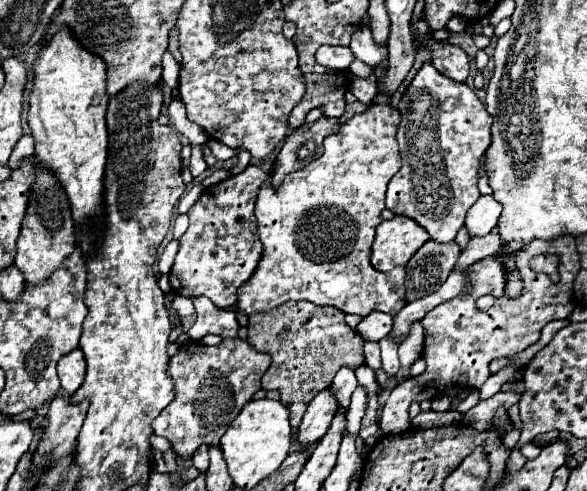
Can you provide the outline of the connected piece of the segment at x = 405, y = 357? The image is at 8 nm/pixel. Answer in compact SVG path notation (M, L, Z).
M414 323L412 329L410 329L410 335L406 341L400 343L398 347L398 355L400 355L400 371L398 371L398 377L402 379L408 379L410 377L410 367L416 359L420 359L422 355L422 349L420 349L420 343L422 343L422 325L420 323Z

